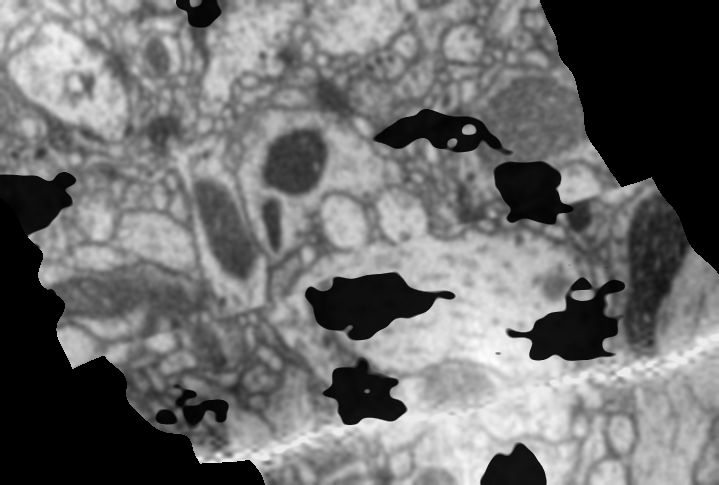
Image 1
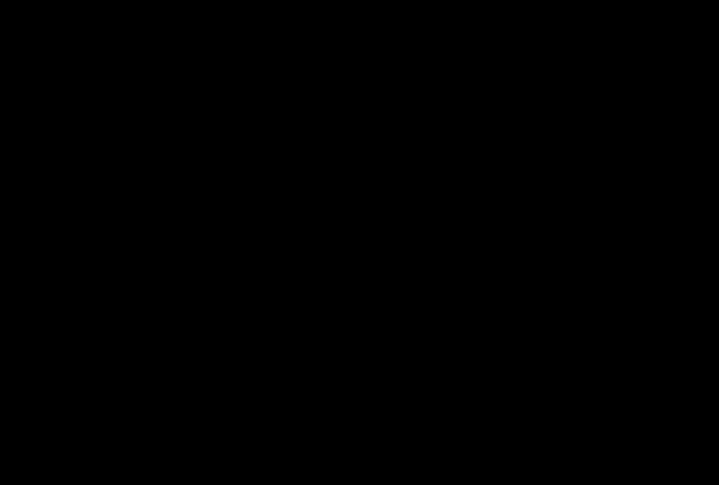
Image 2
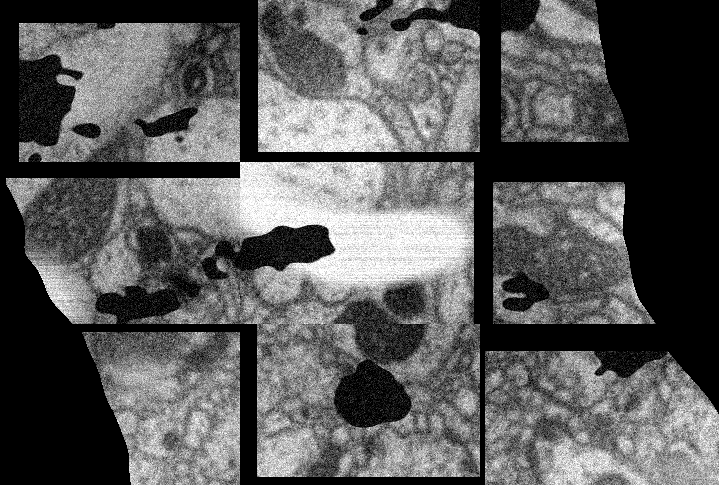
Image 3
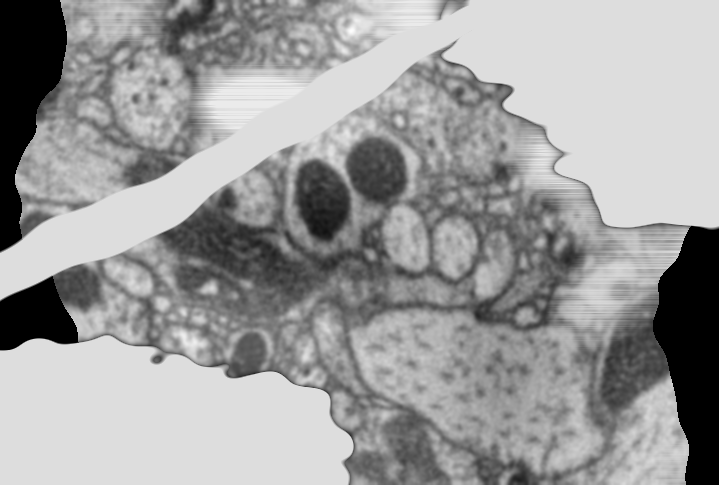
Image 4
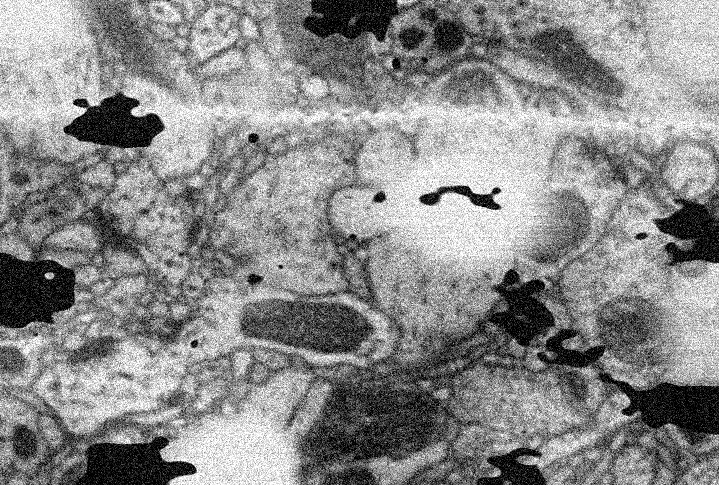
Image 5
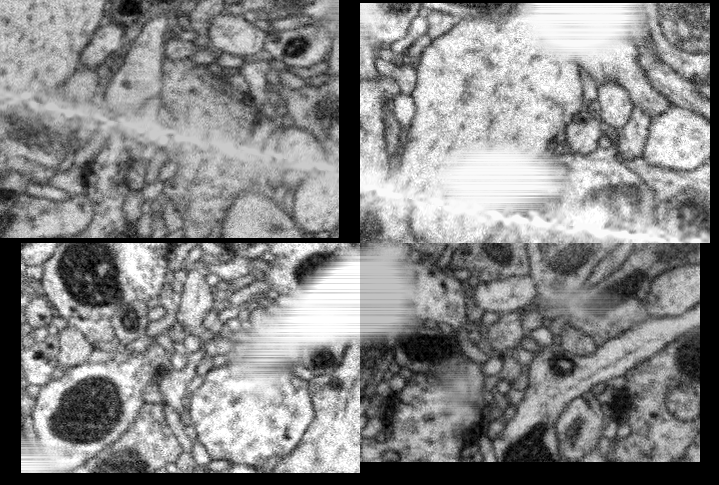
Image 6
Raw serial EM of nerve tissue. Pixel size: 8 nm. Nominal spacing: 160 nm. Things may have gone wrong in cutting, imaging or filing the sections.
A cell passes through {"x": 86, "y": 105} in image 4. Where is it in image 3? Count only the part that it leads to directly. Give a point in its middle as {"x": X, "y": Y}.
{"x": 628, "y": 319}

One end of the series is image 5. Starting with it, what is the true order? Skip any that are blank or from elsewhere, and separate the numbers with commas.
5, 1, 3, 4, 6

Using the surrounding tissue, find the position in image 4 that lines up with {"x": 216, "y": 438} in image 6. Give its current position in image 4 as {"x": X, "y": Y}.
{"x": 126, "y": 72}

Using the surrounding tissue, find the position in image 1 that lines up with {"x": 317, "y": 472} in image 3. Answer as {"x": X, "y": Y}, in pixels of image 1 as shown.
{"x": 340, "y": 8}

